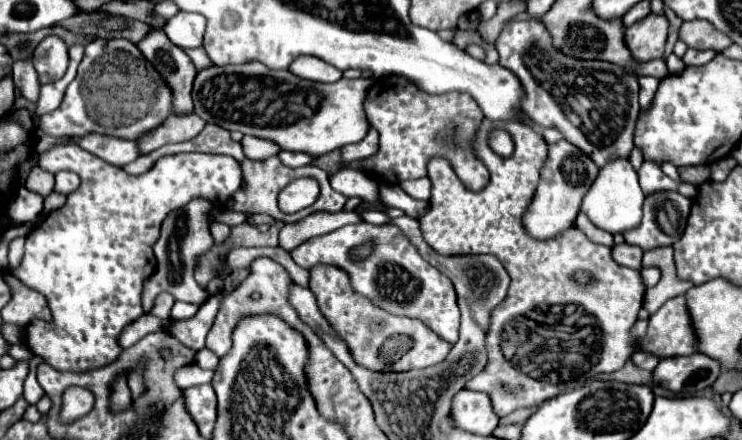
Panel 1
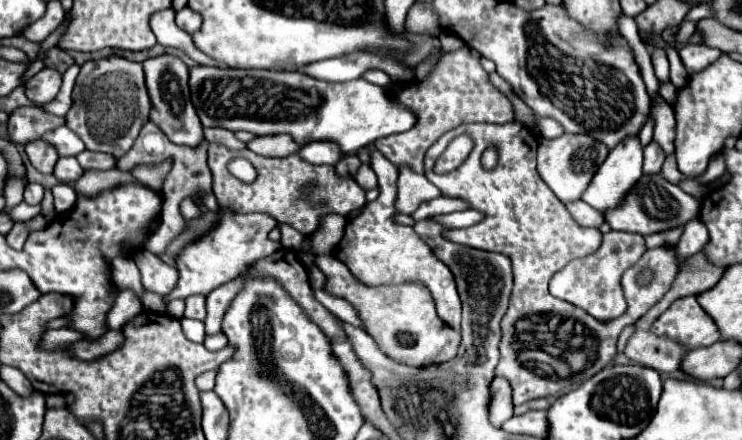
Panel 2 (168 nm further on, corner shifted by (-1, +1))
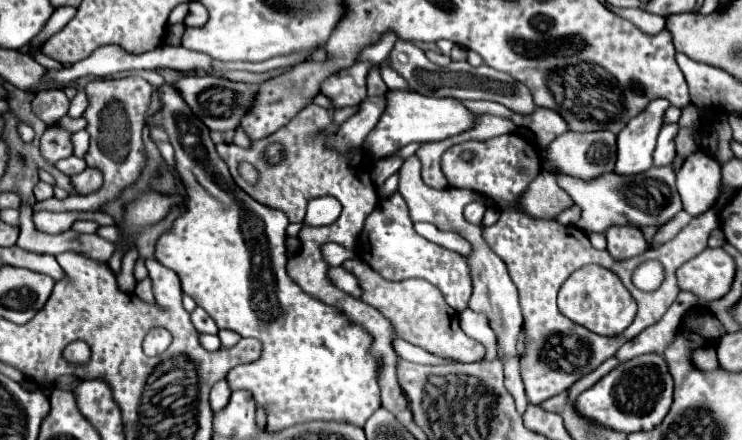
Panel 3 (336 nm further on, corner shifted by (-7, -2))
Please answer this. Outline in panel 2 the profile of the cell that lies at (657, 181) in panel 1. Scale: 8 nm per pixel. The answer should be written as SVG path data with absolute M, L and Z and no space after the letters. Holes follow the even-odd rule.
M650 142L644 148L644 166L642 166L642 172L644 174L660 174L662 172L662 164L664 164L662 150L658 148L658 144Z

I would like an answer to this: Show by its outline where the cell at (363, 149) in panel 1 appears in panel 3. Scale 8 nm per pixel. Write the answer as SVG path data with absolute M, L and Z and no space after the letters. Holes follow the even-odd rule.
M400 193L380 201L372 215L368 215L356 243L356 255L388 281L404 281L412 277L426 279L442 291L446 303L452 305L452 309L464 311L468 307L468 299L472 295L472 275L468 261L462 255L420 237L412 227L408 207Z

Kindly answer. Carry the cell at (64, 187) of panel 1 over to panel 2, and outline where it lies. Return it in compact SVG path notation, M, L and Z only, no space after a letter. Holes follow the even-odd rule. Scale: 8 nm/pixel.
M60 158L56 168L54 168L54 176L60 180L60 182L76 182L80 176L84 174L84 170L80 168L78 160L76 158Z

